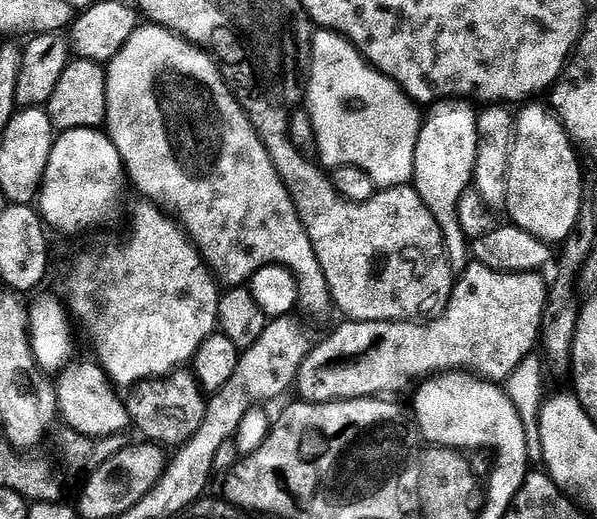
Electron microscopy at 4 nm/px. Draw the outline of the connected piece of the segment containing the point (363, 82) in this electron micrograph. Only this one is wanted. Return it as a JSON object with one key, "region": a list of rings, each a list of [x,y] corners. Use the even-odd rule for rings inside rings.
{"region":[[[318,31],[313,34],[304,101],[310,111],[312,127],[316,131],[318,157],[323,166],[360,167],[368,171],[368,175],[372,175],[375,186],[383,189],[413,182],[414,156],[424,120],[423,114],[418,114],[419,106],[406,96],[406,92],[396,82],[379,73],[341,33]]]}

